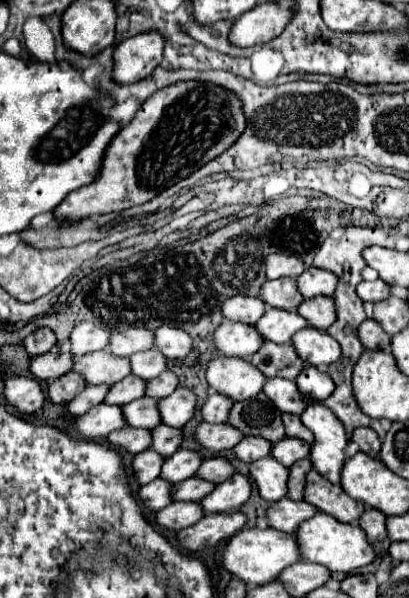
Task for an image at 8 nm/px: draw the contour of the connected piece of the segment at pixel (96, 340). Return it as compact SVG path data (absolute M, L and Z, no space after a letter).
M81 322L71 332L71 352L73 356L79 358L87 352L103 350L105 346L109 346L109 340L111 340L111 332L103 328L95 328L95 324L91 322Z

